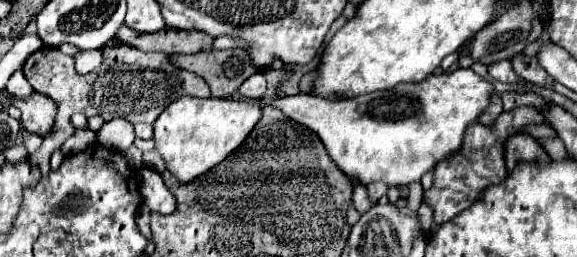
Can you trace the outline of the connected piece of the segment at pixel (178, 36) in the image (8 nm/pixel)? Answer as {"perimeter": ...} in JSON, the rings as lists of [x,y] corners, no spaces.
{"perimeter":[[[121,26],[115,38],[145,52],[165,52],[165,54],[197,54],[201,50],[211,48],[215,40],[213,36],[199,30],[183,32],[183,30],[163,28],[153,34],[139,34],[127,26]]]}

